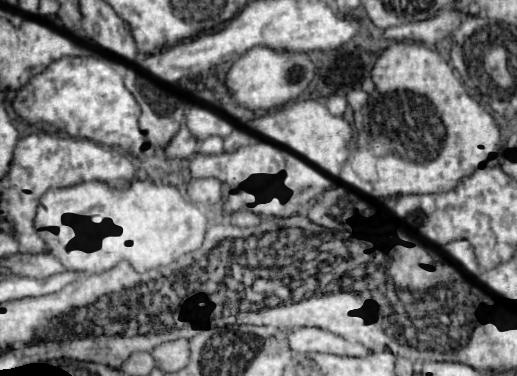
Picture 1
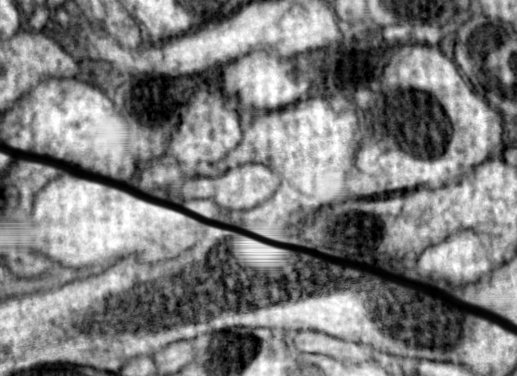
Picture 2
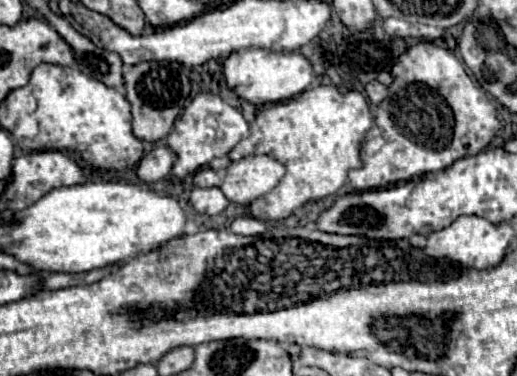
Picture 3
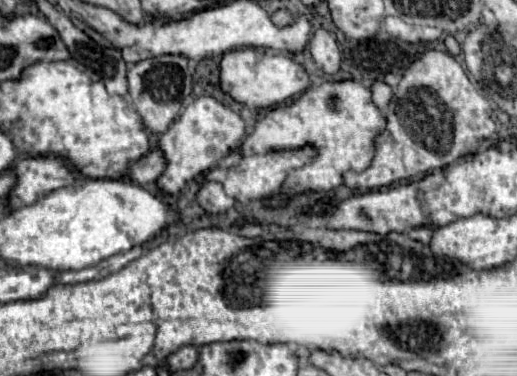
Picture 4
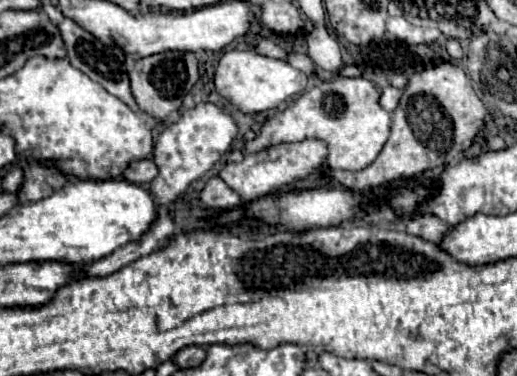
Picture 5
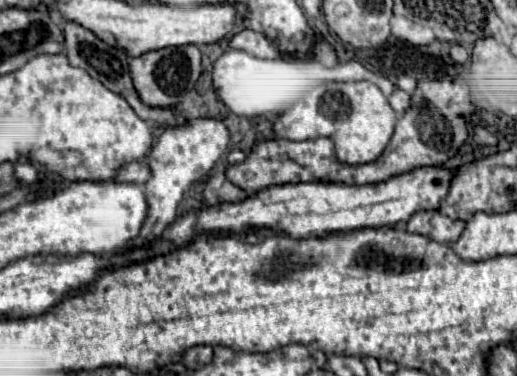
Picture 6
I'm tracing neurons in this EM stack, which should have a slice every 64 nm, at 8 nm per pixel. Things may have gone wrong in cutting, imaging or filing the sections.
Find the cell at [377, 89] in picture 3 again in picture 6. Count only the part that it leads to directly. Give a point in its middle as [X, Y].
[400, 101]

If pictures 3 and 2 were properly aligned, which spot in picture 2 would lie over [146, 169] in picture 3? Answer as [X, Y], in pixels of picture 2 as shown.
[142, 181]

